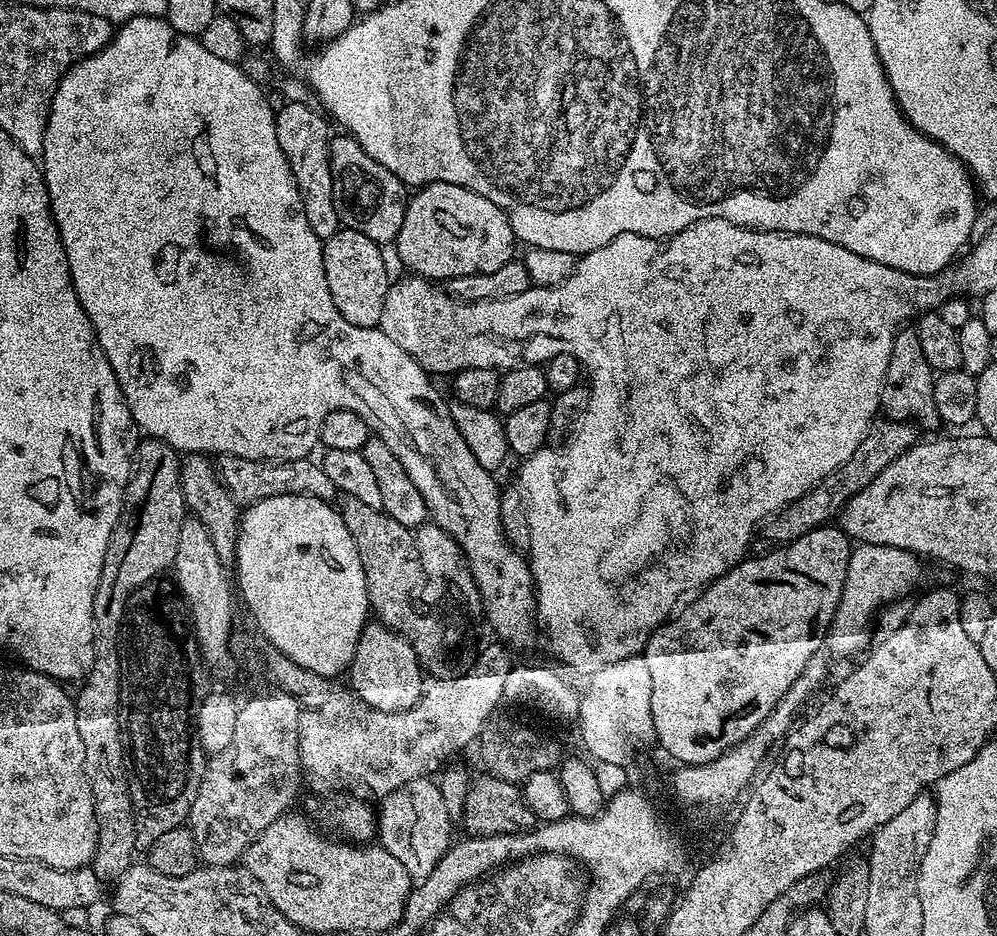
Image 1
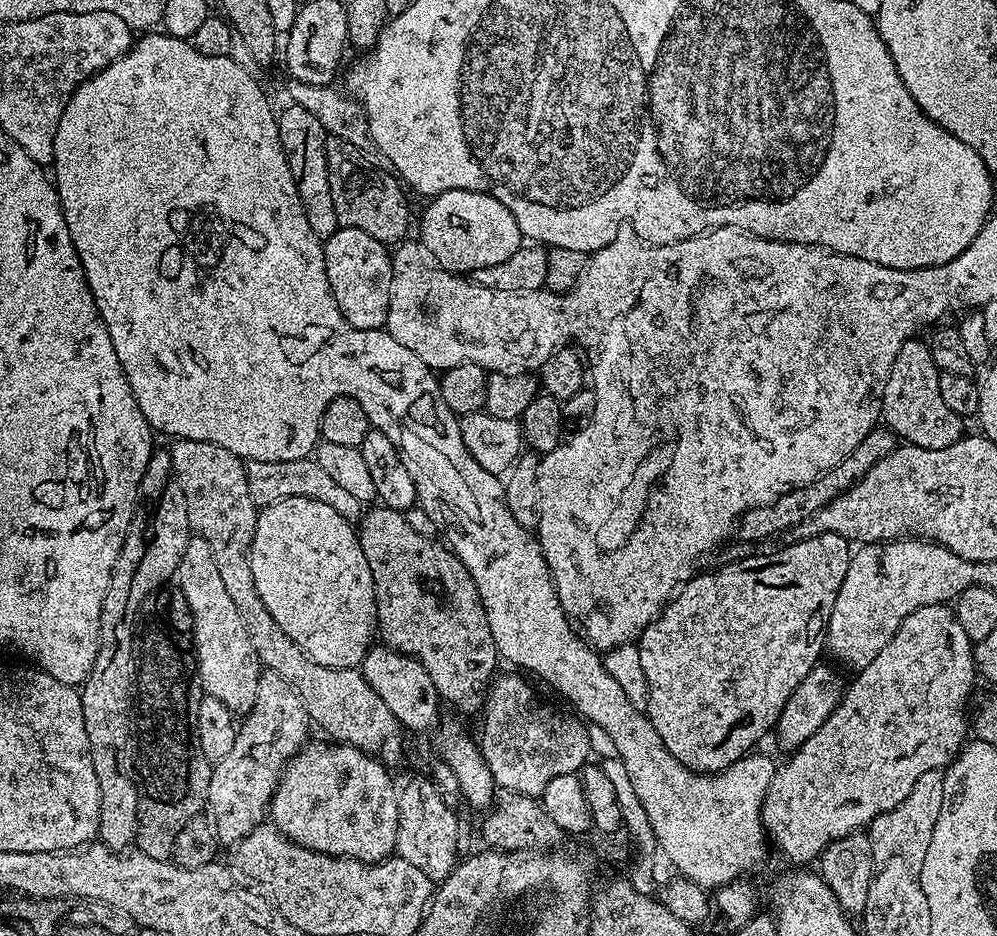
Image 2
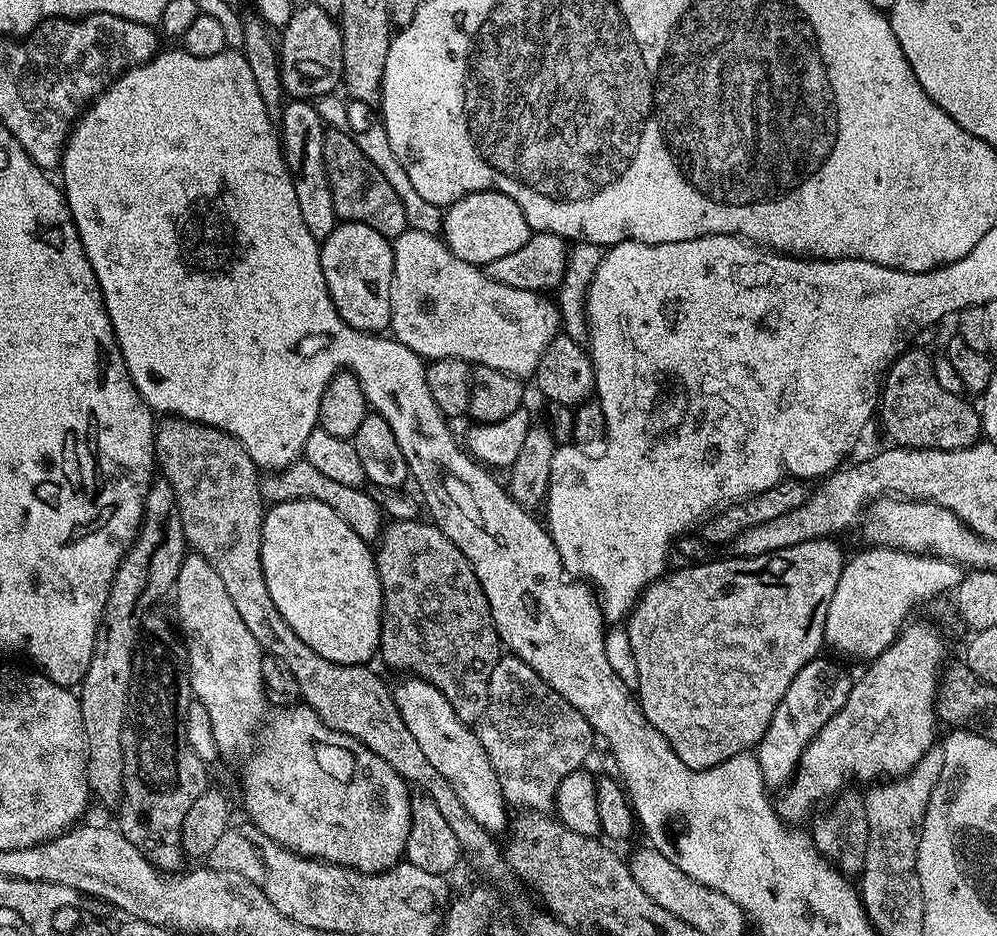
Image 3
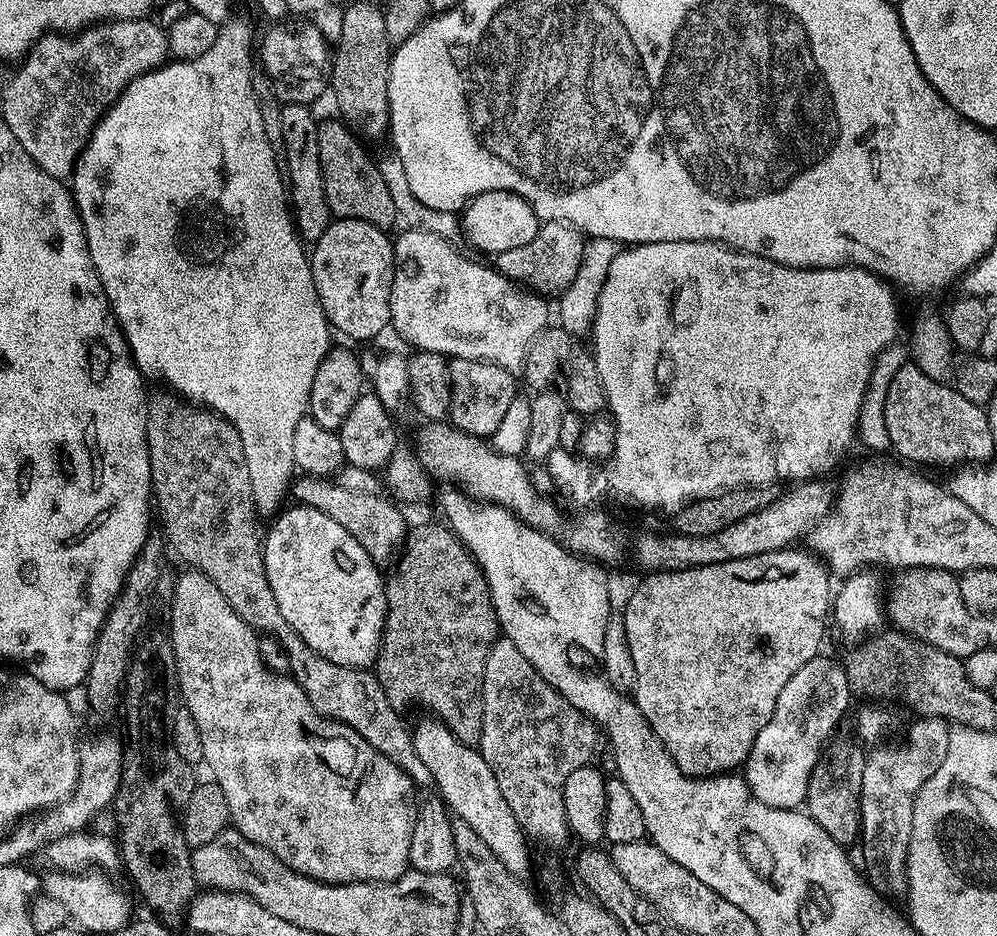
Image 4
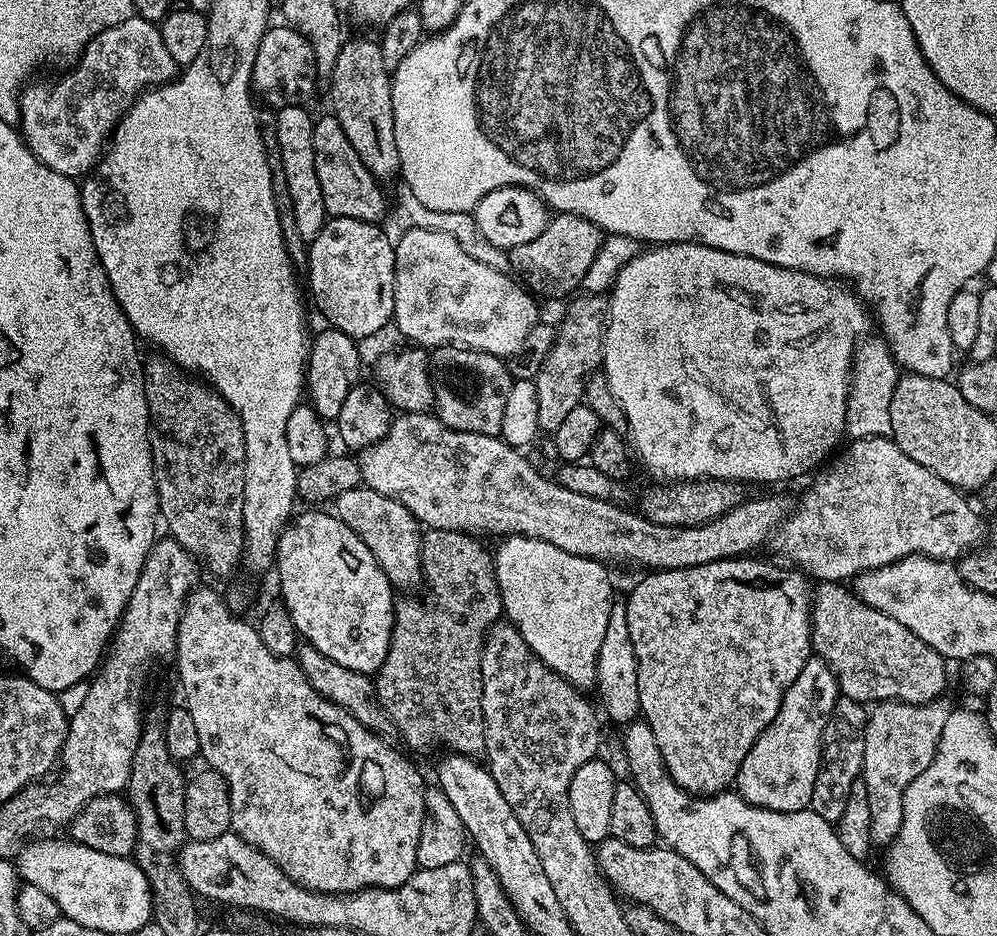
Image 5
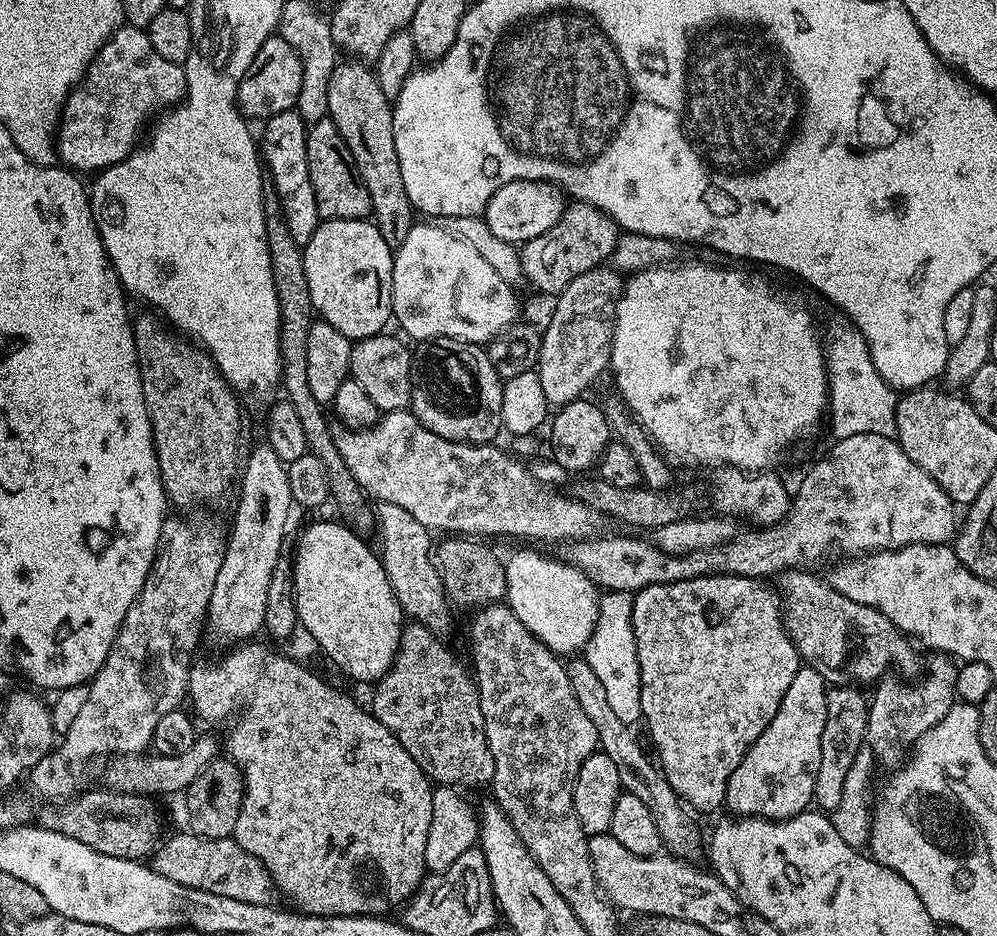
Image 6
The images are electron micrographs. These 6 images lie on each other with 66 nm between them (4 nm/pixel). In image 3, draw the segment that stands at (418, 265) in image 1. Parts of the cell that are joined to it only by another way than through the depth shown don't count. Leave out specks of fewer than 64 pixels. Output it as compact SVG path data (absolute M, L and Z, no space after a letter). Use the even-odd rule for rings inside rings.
M471 192L468 196L447 205L443 213L442 239L453 255L462 262L483 266L494 262L494 258L503 258L520 247L534 235L526 216L510 198L501 192Z

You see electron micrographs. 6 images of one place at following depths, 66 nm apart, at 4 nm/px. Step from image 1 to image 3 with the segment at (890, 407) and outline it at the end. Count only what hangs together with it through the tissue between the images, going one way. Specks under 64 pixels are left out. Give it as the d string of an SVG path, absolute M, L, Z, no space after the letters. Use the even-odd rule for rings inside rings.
M909 347L901 351L896 359L888 366L881 389L881 401L878 405L879 415L893 445L902 448L941 448L954 450L955 448L968 448L981 439L980 413L975 407L964 401L963 395L955 396L950 390L942 387L938 382L933 357L928 357L920 348Z

